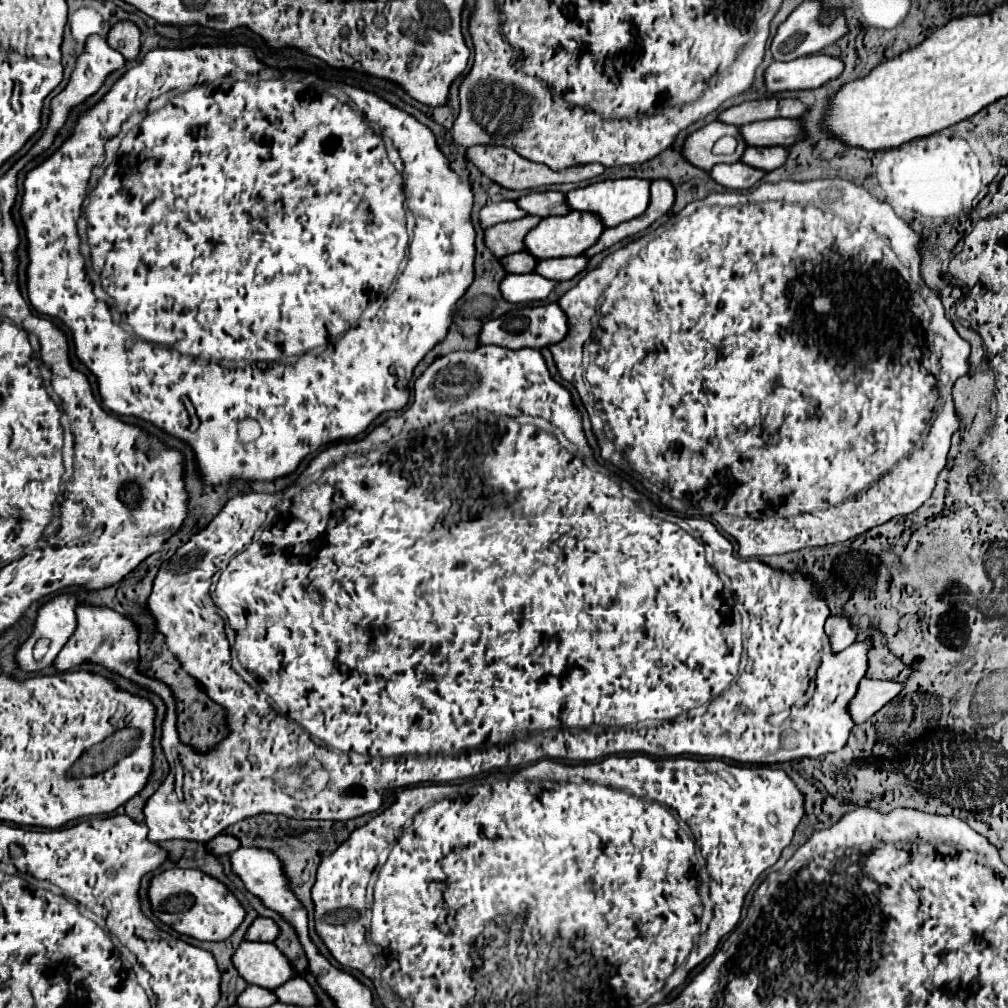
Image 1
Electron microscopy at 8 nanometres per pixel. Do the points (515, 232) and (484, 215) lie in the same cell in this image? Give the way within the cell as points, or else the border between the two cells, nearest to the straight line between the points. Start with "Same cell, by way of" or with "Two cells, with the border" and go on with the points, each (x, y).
Two cells, with the border (484, 229), (501, 224), (501, 222), (512, 222), (528, 215)

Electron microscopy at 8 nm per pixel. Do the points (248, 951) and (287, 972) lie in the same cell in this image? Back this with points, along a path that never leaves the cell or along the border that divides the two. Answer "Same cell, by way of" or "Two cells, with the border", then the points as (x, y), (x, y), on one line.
Same cell, by way of (279, 963)

